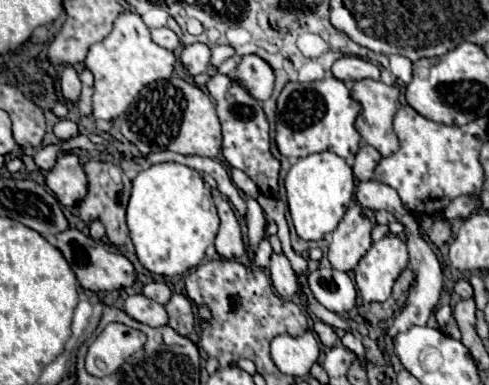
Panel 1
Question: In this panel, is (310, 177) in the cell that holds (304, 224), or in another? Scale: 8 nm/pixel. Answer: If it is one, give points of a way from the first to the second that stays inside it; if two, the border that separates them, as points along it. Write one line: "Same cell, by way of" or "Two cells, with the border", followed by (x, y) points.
Same cell, by way of (316, 203)

